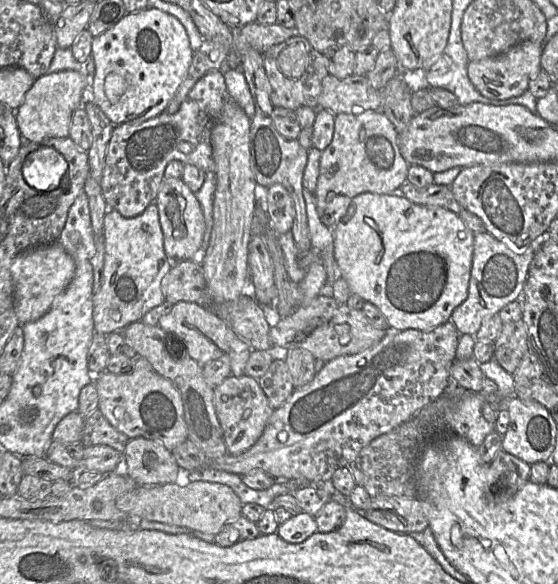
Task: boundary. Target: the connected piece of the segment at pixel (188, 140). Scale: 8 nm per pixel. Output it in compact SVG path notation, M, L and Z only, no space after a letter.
M213 69L198 80L176 113L162 113L141 124L114 125L100 182L107 209L116 210L125 218L141 214L155 201L164 171L173 160L213 173L211 132L229 100L232 99L223 71Z

